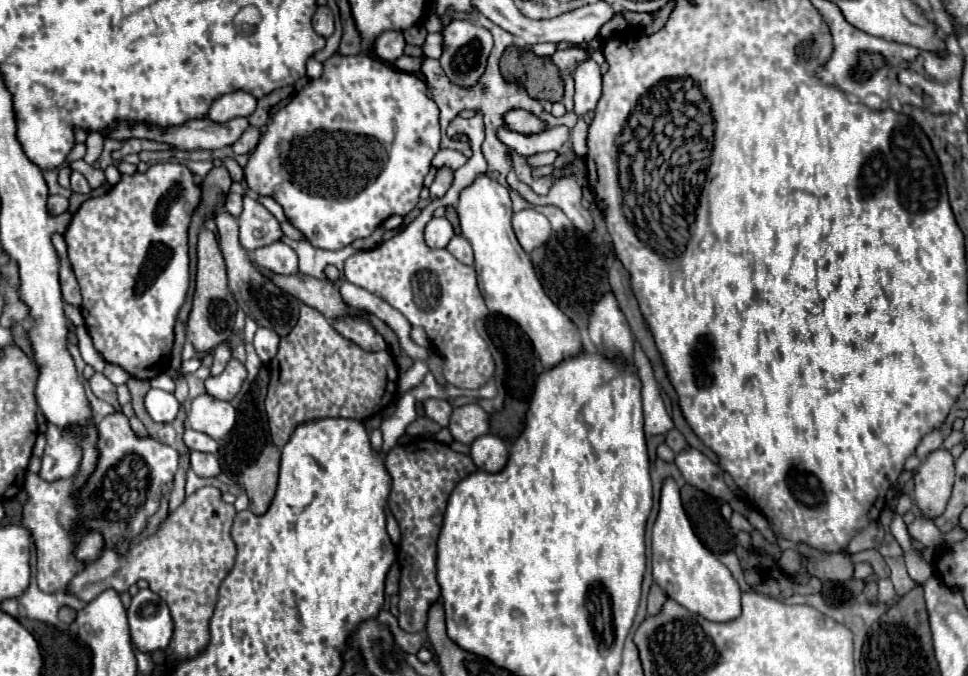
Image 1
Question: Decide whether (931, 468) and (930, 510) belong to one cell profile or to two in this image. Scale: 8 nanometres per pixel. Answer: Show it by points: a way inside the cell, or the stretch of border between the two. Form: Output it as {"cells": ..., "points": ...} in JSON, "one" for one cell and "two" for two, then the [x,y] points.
{"cells":"one","points":[[942,485]]}

